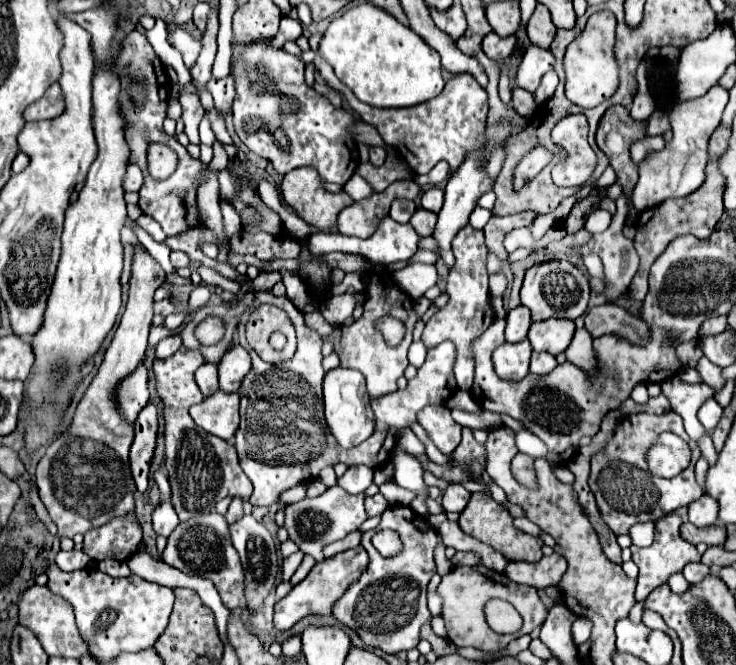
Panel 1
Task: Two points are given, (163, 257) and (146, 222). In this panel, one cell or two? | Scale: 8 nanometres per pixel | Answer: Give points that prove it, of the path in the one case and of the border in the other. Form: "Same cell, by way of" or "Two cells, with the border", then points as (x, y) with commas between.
Two cells, with the border (135, 226), (141, 227), (143, 228), (143, 230), (146, 230), (157, 242), (165, 241)

